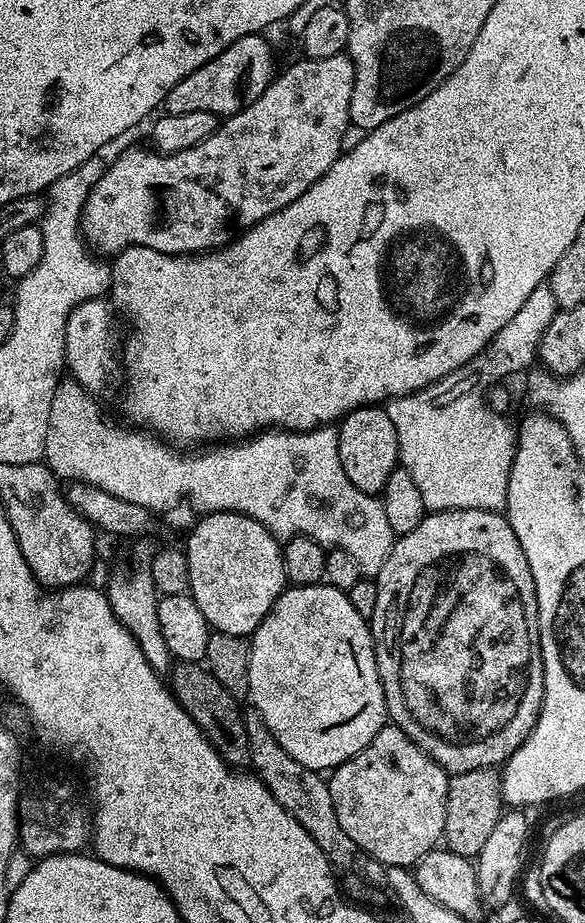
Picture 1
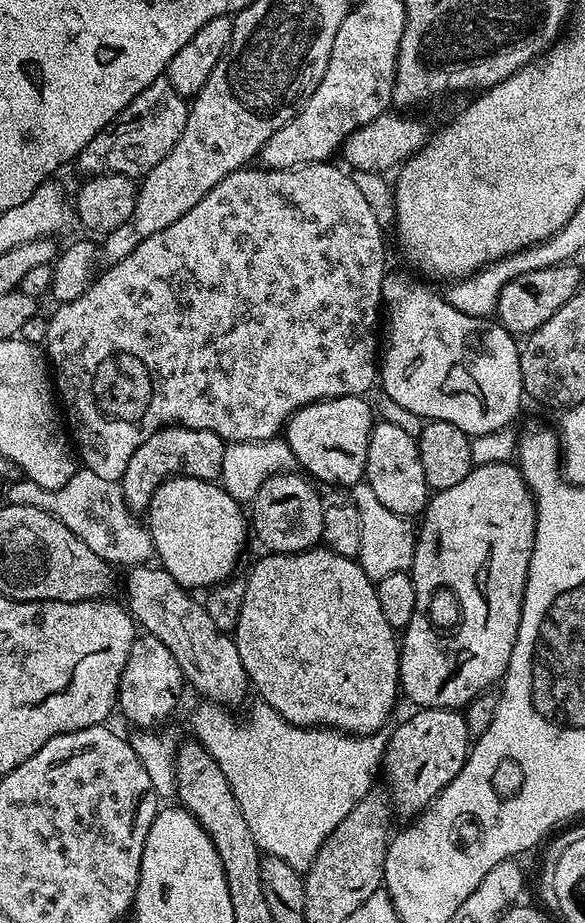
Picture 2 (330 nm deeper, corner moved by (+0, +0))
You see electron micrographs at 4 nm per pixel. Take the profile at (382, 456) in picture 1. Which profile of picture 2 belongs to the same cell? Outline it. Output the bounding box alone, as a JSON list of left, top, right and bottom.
[286,396,374,486]

